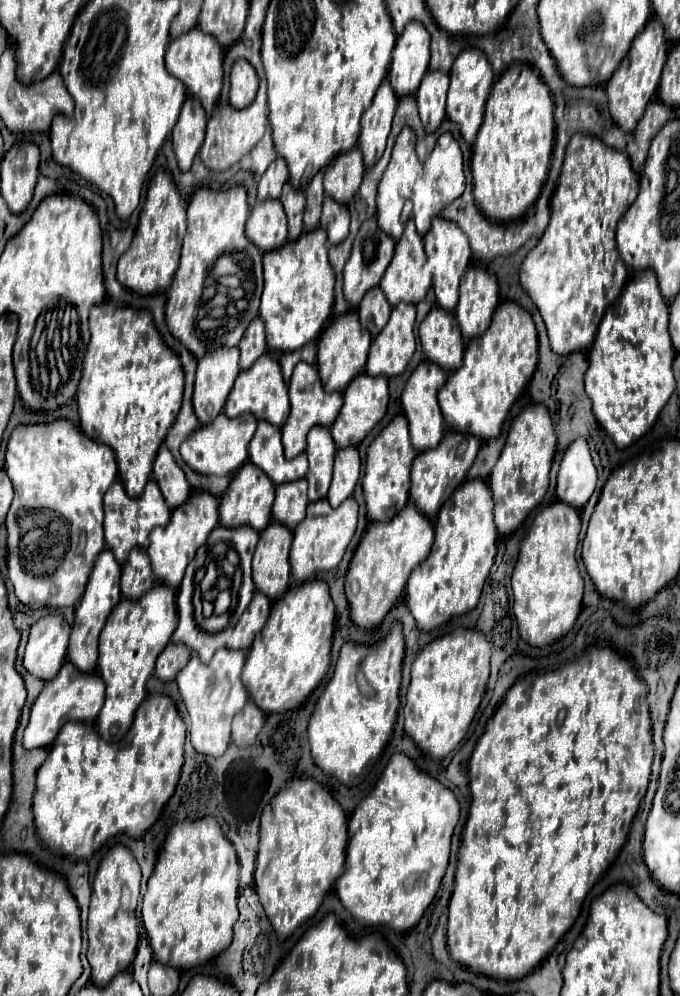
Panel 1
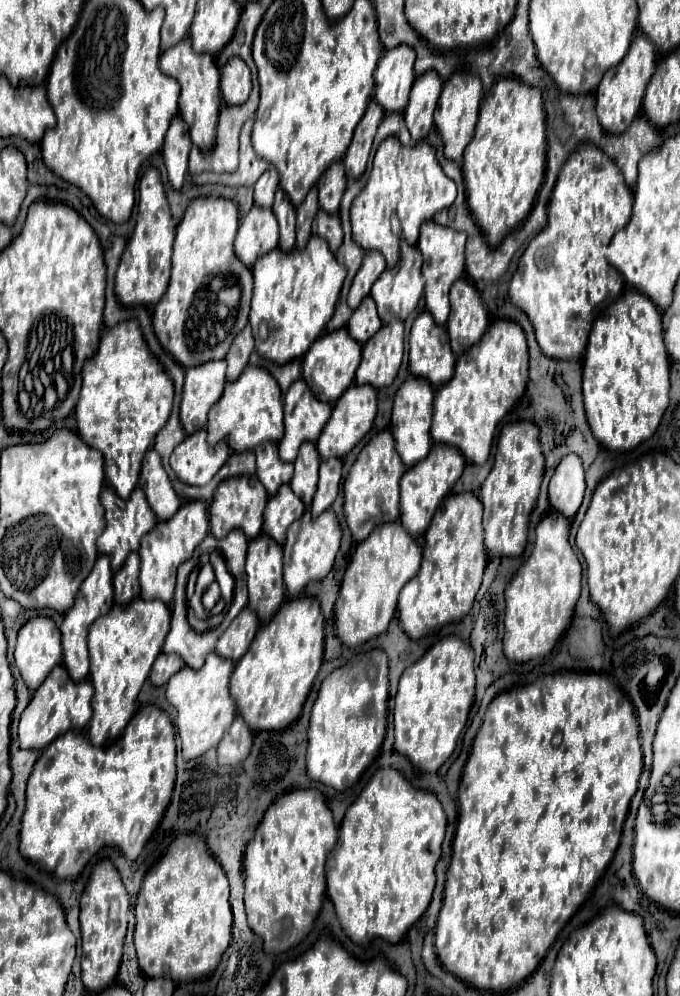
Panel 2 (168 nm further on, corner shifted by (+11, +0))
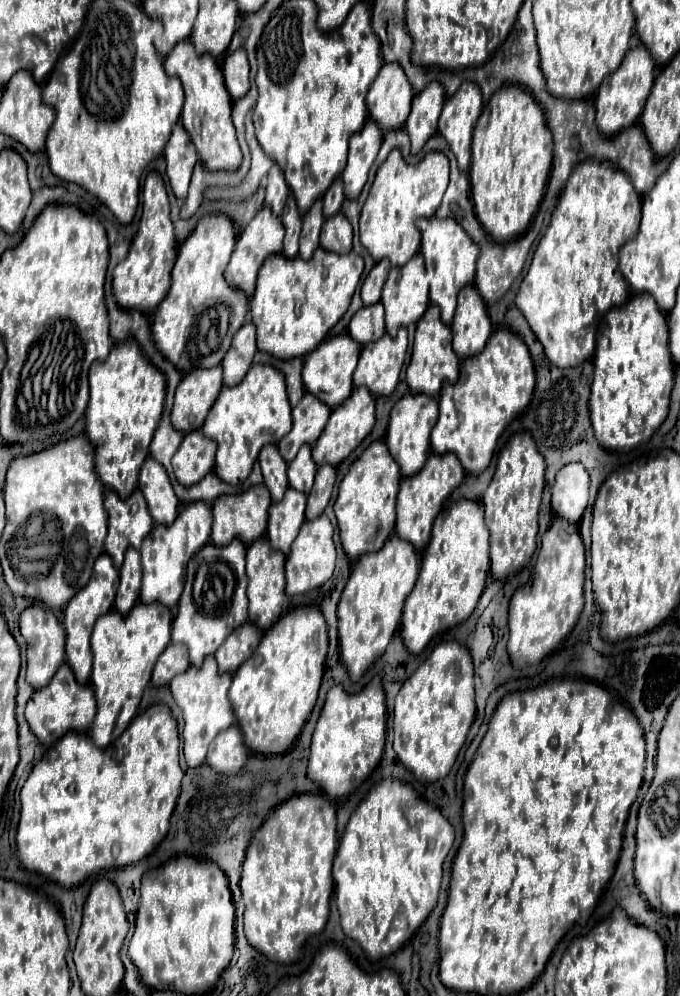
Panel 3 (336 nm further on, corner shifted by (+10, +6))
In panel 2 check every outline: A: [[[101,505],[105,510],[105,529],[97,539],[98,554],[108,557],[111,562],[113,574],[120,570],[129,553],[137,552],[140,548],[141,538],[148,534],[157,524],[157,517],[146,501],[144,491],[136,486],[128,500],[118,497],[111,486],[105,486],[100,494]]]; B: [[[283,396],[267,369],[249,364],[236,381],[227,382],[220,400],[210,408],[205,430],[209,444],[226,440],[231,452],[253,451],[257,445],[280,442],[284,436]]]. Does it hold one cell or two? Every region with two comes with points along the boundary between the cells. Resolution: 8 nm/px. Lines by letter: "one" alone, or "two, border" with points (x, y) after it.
A: one
B: one

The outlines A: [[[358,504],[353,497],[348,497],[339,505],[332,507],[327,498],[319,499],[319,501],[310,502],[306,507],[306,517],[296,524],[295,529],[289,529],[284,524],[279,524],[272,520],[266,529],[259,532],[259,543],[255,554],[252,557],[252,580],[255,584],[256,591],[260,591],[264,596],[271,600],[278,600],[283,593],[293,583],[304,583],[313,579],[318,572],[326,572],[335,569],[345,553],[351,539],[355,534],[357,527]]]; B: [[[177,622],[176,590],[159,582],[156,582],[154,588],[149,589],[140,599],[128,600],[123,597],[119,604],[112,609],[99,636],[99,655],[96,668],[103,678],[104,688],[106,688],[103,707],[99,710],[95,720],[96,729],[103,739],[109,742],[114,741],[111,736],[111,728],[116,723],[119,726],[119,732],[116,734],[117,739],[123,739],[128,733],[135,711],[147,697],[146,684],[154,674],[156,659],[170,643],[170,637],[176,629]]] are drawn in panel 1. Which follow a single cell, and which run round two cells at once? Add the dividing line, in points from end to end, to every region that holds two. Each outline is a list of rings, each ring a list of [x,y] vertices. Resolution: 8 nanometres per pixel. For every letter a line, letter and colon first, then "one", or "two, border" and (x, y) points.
A: two, border (292, 530), (292, 541), (287, 558), (291, 581)
B: one

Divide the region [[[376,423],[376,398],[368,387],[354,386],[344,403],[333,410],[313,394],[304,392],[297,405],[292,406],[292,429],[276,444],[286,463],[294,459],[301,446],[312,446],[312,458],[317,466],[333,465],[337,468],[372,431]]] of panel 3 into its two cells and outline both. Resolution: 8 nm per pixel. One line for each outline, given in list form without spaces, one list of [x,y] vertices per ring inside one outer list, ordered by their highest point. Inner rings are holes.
[[[354,386],[344,403],[330,412],[329,420],[317,441],[312,445],[312,458],[317,466],[333,465],[337,468],[372,431],[376,423],[376,398],[368,387]]]
[[[304,392],[297,405],[292,406],[292,429],[276,444],[286,463],[294,459],[301,446],[312,446],[329,420],[331,408],[313,394]]]

